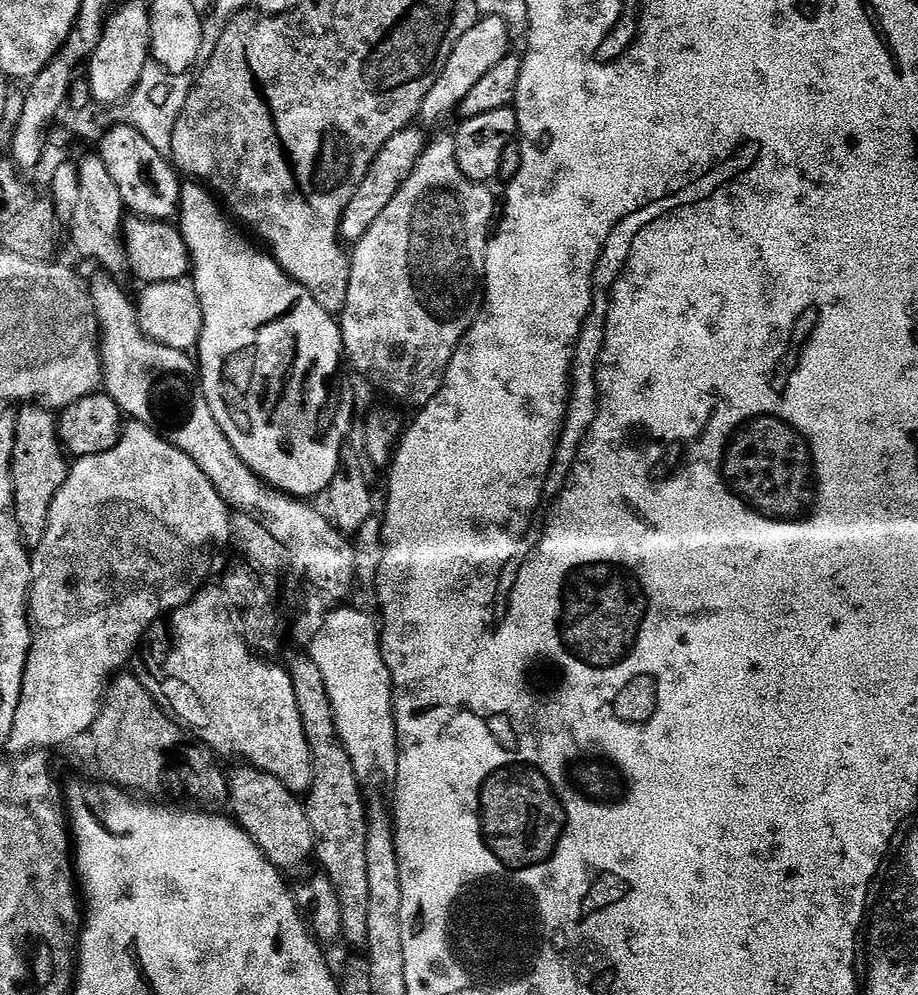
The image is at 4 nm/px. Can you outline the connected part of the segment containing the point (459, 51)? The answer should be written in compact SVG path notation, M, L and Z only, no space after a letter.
M481 15L476 24L470 26L470 30L462 34L462 38L458 38L458 46L454 46L450 58L446 58L446 66L442 66L442 74L438 74L438 82L430 86L430 94L426 94L422 102L419 119L425 120L423 123L428 125L446 119L451 112L453 115L466 98L466 94L470 94L470 89L489 70L494 70L494 66L498 66L498 62L502 62L504 56L509 55L508 36L510 29L502 18Z

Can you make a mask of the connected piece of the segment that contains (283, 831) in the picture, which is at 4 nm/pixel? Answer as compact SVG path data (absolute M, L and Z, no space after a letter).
M236 766L240 768L236 768L227 773L227 780L228 780L228 799L227 803L229 805L232 804L232 812L231 815L234 817L237 824L240 825L240 828L244 833L246 833L247 836L252 839L254 843L258 846L258 850L262 850L262 854L266 857L268 861L274 867L281 869L281 870L287 870L287 868L300 868L303 866L304 863L307 862L307 860L311 861L314 856L314 830L310 830L310 818L306 818L306 810L304 809L304 800L301 799L297 793L291 792L289 788L286 786L282 786L282 782L278 782L278 778L274 778L272 774L266 774L265 772L262 772L258 770L257 768L251 767L251 766Z

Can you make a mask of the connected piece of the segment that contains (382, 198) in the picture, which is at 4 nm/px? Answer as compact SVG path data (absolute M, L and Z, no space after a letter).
M409 126L398 130L398 134L386 141L386 146L382 146L382 150L378 150L378 158L370 162L366 178L362 178L358 190L354 190L354 198L350 198L350 206L346 206L344 217L340 220L341 241L355 242L362 239L366 230L370 230L370 226L378 222L378 214L382 214L382 210L386 210L386 206L394 202L394 194L398 194L406 178L410 178L414 166L418 166L418 158L424 152L426 135L424 136L423 127L416 127Z

